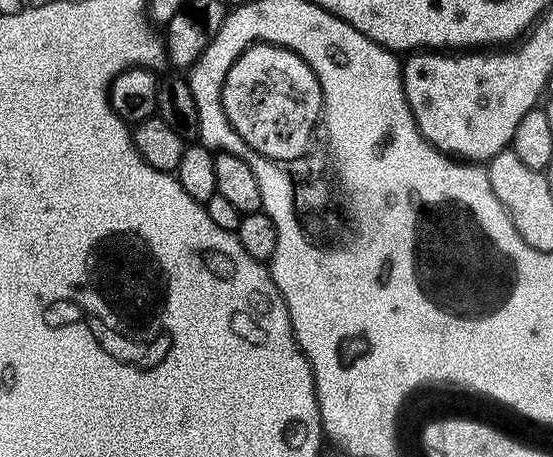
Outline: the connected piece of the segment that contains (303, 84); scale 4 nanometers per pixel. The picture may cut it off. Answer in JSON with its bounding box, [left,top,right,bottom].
[222,44,323,164]

